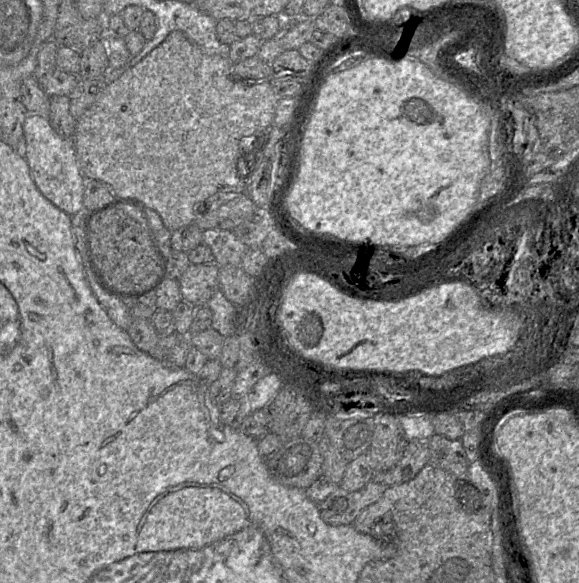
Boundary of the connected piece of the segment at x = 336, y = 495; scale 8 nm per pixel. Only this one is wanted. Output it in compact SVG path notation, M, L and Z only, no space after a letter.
M369 482L357 491L347 491L338 485L334 492L318 504L320 516L332 526L353 525L364 509L382 497L385 489L386 486L377 482Z

